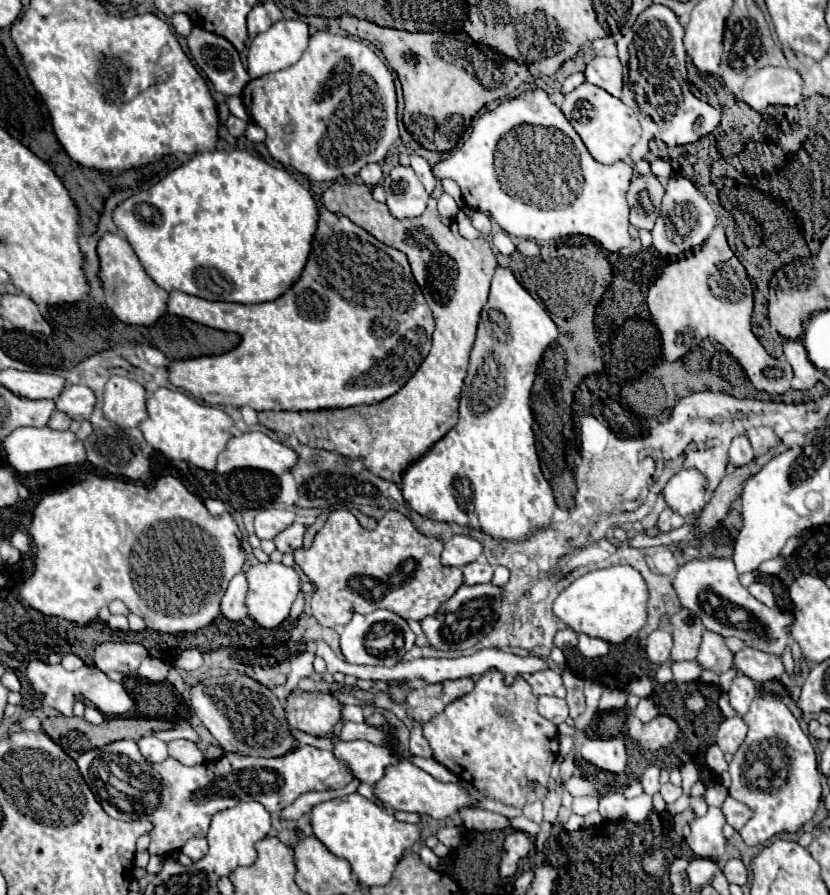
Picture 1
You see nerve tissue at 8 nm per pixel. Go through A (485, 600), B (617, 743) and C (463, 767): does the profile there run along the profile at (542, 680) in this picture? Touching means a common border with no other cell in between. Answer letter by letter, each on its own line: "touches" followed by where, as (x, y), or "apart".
A: apart
B: apart
C: touches (530, 688)

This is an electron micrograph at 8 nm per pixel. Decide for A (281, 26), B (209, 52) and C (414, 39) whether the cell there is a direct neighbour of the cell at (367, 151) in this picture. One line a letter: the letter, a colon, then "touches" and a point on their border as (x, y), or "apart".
A: touches (287, 66)
B: touches (244, 87)
C: touches (374, 48)

